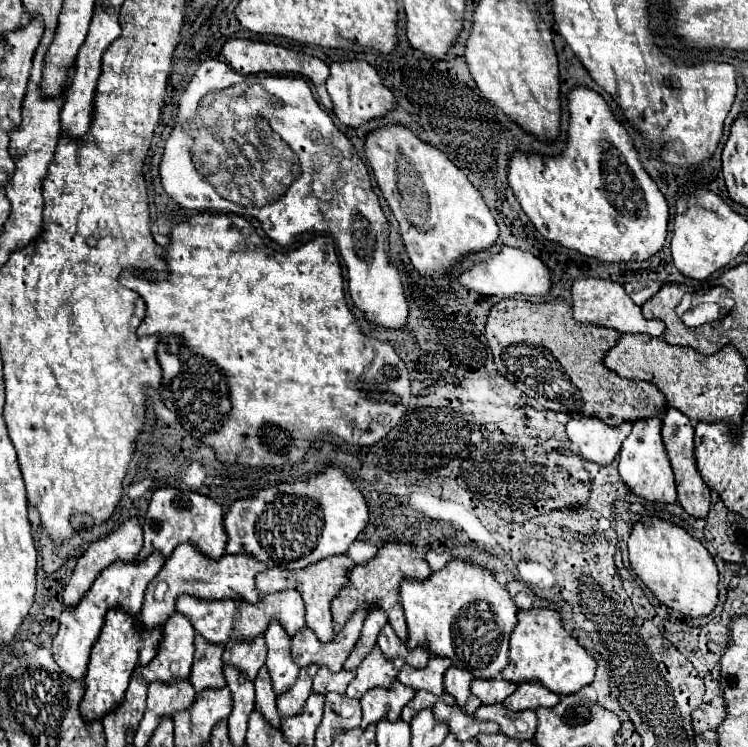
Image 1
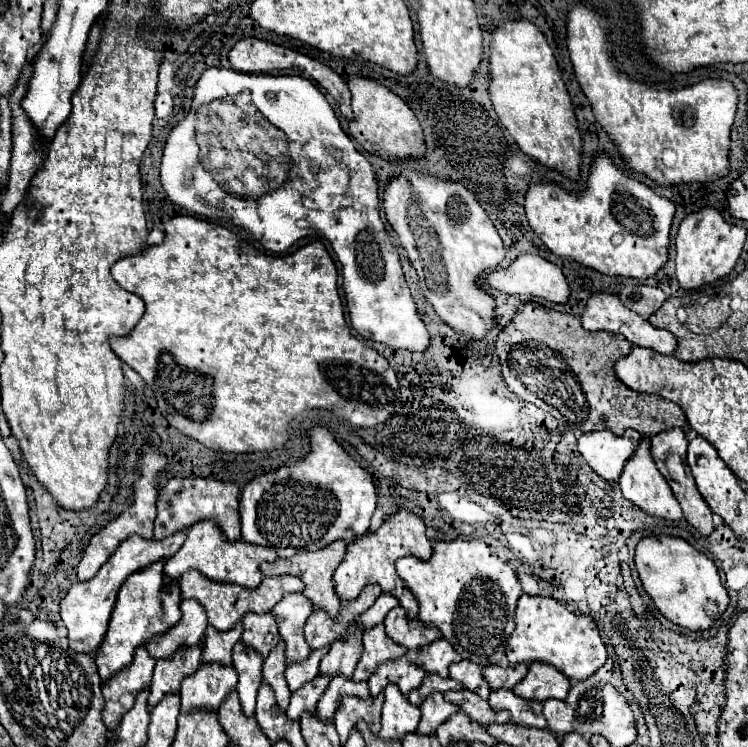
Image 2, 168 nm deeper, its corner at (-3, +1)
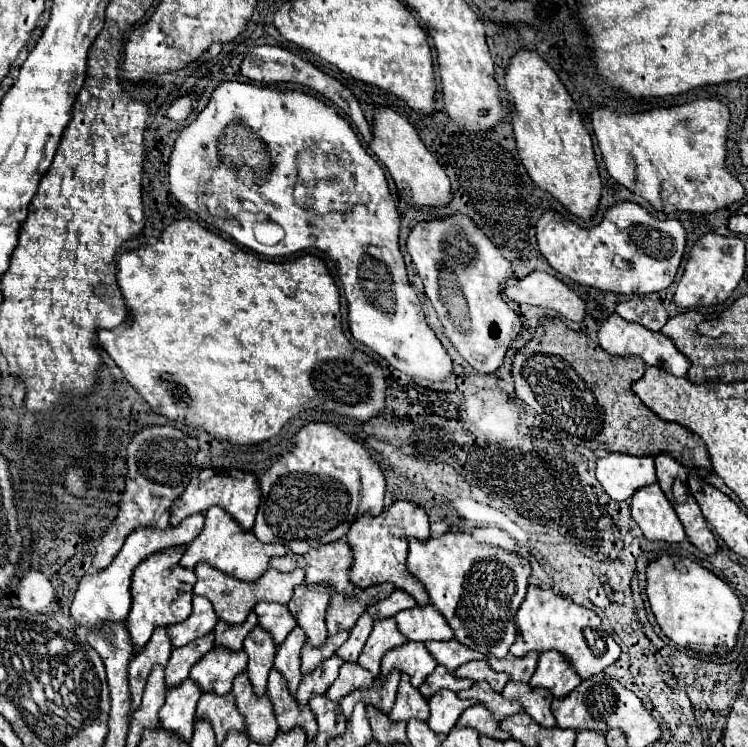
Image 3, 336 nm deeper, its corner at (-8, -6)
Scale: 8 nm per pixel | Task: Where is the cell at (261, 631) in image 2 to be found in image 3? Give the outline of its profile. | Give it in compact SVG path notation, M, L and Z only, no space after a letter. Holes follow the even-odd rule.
M261 601L255 605L255 613L257 613L259 625L273 635L277 645L281 645L289 635L289 631L293 631L293 627L297 625L297 619L291 615L287 605Z

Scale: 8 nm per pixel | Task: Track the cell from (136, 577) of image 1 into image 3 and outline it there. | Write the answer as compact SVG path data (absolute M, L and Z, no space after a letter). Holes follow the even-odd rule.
M197 513L197 515L189 515L187 519L183 519L183 523L179 523L177 527L167 527L167 529L157 529L157 527L137 527L129 539L125 541L125 545L121 547L121 551L117 553L117 557L113 559L113 563L109 567L105 567L103 571L93 571L87 573L81 583L79 589L75 593L75 599L71 603L71 615L79 625L85 627L101 627L107 621L123 621L129 615L131 609L131 575L135 565L139 565L143 559L147 559L149 555L175 547L175 545L189 545L203 529L203 521L205 521L205 513Z

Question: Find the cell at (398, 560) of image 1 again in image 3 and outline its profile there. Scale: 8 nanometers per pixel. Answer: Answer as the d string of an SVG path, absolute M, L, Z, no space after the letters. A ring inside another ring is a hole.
M395 501L389 509L383 509L379 515L365 513L365 515L357 517L347 533L349 545L355 555L355 561L353 561L353 567L349 573L351 583L355 583L355 587L359 587L359 589L365 589L371 585L391 581L391 583L395 583L397 589L403 589L409 595L413 595L417 599L417 605L429 603L429 595L427 595L425 587L407 571L407 565L405 565L407 537L417 537L421 541L429 539L429 519L427 519L427 513L417 503Z

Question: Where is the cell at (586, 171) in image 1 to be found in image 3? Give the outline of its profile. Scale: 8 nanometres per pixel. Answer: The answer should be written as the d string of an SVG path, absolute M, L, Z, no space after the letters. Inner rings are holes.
M619 203L611 207L605 213L605 219L601 221L601 225L593 229L581 229L579 225L571 225L563 215L555 211L547 211L537 223L539 251L557 273L561 273L563 277L569 277L579 285L595 287L599 291L611 291L619 295L649 295L649 293L667 289L677 275L679 263L685 253L685 241L687 241L685 229L677 219L659 221L651 217L637 203Z

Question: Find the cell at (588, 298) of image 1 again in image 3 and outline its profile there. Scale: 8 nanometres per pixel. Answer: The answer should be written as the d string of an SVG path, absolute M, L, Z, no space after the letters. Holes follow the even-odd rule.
M613 313L599 329L597 333L599 337L599 345L609 353L609 355L623 355L623 357L629 357L629 355L639 355L649 367L661 367L663 371L675 375L675 377L685 377L687 375L687 369L689 369L689 359L685 355L681 355L677 351L677 347L673 345L673 341L669 337L665 337L663 333L653 333L645 327L639 327L635 323L629 323L625 319L621 319L617 313Z

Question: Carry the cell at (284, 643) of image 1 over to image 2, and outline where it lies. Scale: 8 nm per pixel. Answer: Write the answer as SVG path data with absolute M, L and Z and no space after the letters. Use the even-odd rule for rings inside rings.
M288 594L284 596L276 608L272 610L272 616L276 618L282 642L286 644L286 662L294 664L300 660L306 660L310 654L310 648L304 640L302 628L312 614L312 604L304 600L304 594Z

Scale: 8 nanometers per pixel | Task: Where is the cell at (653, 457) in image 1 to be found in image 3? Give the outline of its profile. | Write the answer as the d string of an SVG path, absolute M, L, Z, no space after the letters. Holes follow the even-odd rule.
M649 485L643 487L643 491L637 491L631 499L631 513L647 541L681 543L685 539L685 529L659 485Z

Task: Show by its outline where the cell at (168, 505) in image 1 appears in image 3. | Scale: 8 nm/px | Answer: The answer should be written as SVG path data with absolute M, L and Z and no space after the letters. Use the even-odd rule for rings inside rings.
M203 469L185 489L185 493L173 503L173 511L171 511L171 525L181 523L185 517L193 515L193 513L205 513L209 507L219 505L225 507L225 511L229 515L233 515L233 519L243 527L243 529L251 529L255 523L255 513L261 501L261 487L259 481L253 473L245 473L239 469L229 469L229 471L215 471L215 469Z

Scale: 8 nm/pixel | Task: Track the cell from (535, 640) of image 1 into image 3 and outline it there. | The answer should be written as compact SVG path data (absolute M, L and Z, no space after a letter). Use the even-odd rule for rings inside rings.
M529 585L527 597L515 615L515 625L517 625L517 641L511 645L511 653L515 657L523 657L529 651L545 653L549 649L557 649L569 659L569 663L583 679L593 677L599 671L605 671L619 659L621 653L621 647L601 627L601 619L593 611L575 605L571 599L551 589L545 591L541 587Z

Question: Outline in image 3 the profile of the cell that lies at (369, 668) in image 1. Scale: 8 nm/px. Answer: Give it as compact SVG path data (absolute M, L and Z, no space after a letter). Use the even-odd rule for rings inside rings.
M395 617L389 619L377 619L373 623L373 631L359 655L359 663L365 665L365 669L369 669L373 675L379 675L379 667L381 667L381 657L393 649L403 645L407 639L405 635L401 635L401 631L397 629L397 621Z

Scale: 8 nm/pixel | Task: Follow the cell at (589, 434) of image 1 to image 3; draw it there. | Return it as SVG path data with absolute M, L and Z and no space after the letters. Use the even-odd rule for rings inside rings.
M605 453L597 461L597 479L613 501L627 501L641 487L657 483L653 457Z

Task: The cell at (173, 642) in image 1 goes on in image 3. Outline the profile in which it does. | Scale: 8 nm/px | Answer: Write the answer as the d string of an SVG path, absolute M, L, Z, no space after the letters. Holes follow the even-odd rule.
M193 595L191 615L185 621L175 623L173 627L167 627L167 633L171 637L173 647L183 647L197 637L207 635L215 627L215 623L217 623L217 615L211 601L201 595Z

